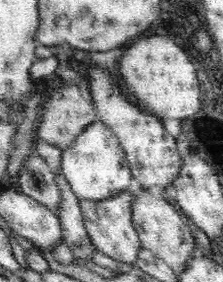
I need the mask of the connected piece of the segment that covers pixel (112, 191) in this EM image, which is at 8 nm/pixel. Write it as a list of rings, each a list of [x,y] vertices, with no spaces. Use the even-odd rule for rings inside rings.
[[[100,120],[88,125],[61,154],[61,169],[70,191],[79,201],[104,200],[135,186],[128,159],[118,135]]]

